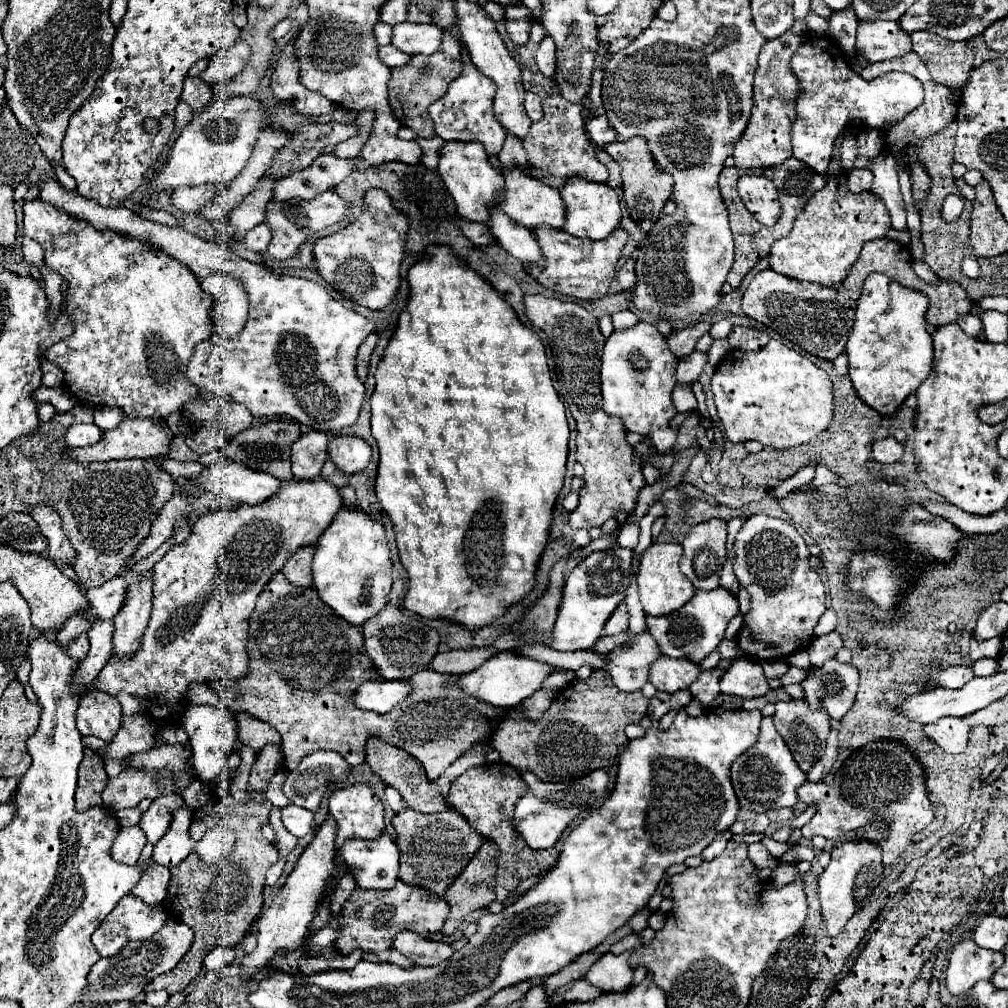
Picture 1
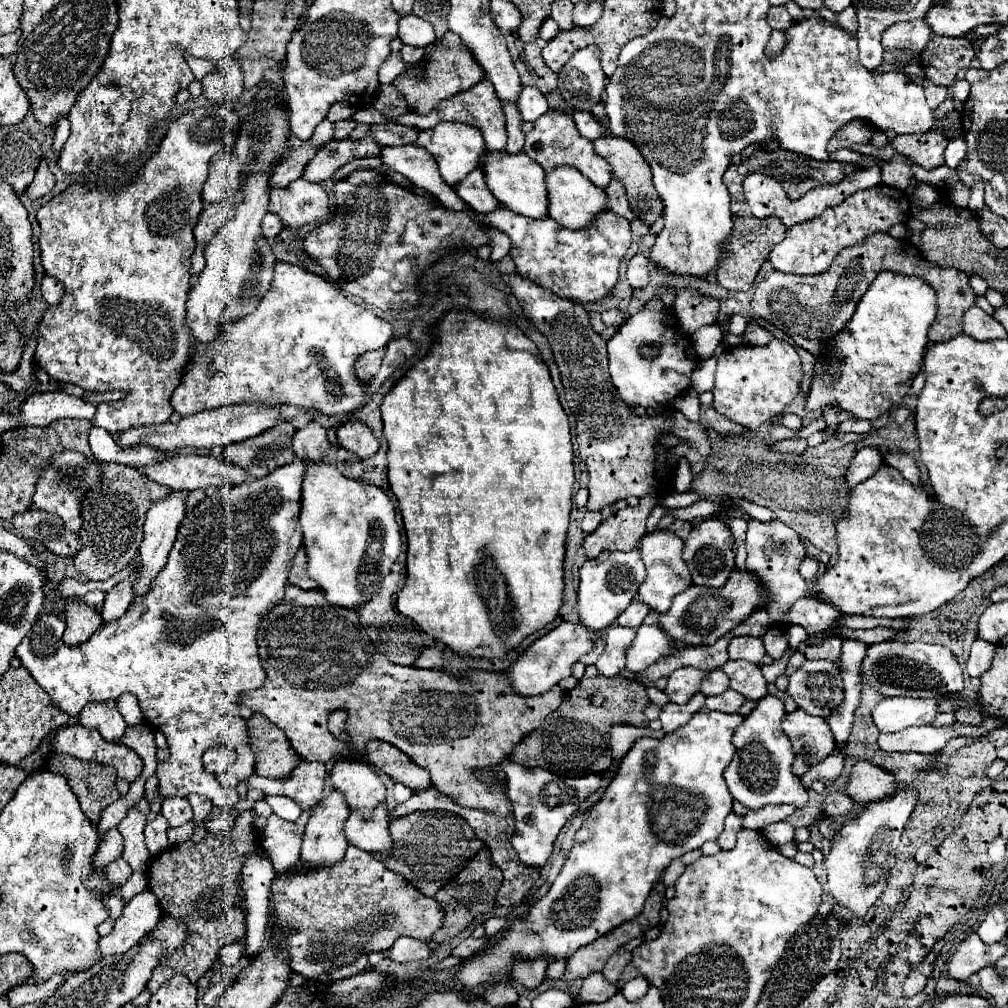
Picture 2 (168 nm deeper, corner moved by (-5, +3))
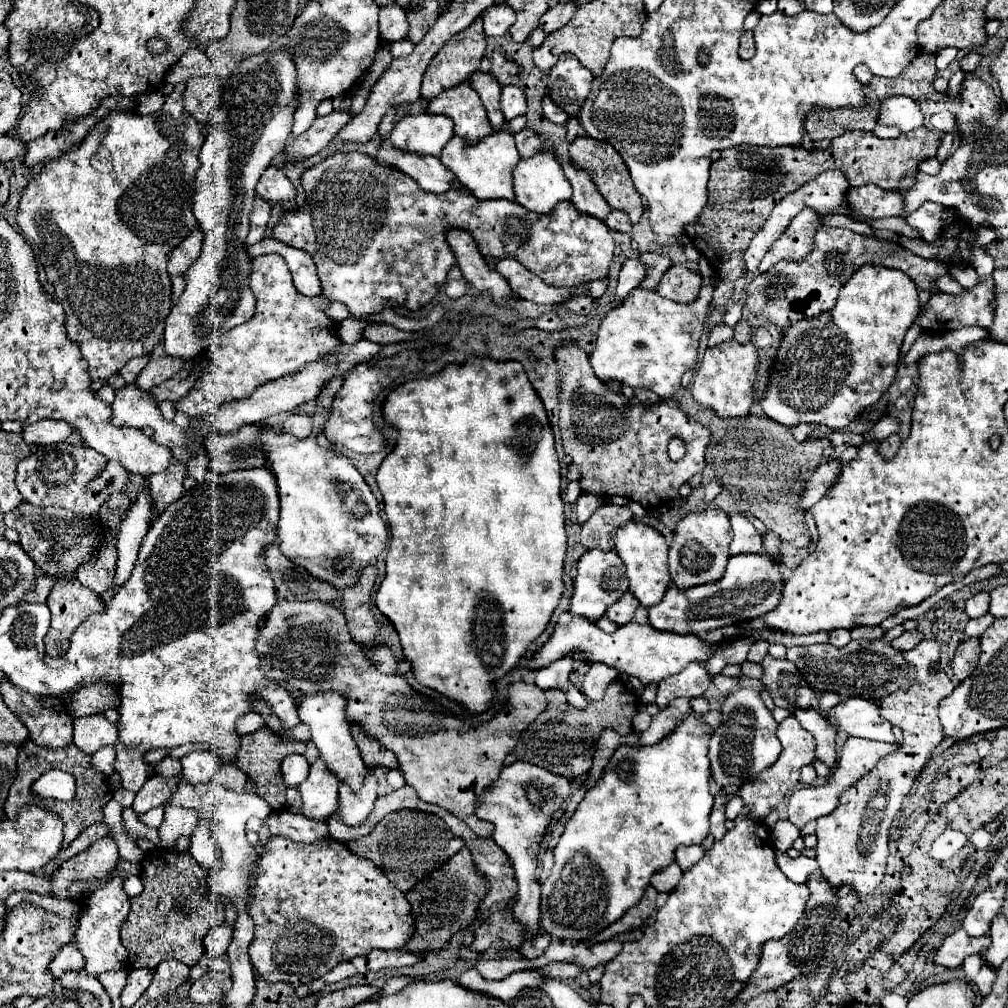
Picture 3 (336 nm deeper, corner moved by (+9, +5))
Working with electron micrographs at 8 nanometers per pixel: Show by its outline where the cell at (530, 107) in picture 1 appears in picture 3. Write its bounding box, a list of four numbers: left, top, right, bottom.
[501,85,527,121]

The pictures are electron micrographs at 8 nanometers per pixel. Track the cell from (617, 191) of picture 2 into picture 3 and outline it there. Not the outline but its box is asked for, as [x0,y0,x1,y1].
[605,209,631,233]

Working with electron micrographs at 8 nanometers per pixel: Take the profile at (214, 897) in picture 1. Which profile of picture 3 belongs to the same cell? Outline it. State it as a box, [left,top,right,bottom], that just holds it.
[121,849,225,969]

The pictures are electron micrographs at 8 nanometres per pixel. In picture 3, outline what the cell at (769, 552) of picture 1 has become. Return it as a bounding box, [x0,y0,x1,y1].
[729,515,763,555]

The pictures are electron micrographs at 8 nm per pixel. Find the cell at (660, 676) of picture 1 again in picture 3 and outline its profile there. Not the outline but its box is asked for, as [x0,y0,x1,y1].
[655,661,711,707]

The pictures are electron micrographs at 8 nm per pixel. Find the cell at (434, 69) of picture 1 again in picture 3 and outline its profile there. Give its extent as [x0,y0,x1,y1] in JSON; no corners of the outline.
[421,19,485,101]

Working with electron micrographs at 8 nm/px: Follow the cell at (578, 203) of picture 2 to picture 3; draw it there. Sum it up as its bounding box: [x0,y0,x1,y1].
[513,151,571,213]

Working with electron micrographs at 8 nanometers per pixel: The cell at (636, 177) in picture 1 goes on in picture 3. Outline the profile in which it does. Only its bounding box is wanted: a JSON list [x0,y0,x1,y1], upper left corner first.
[569,137,643,223]

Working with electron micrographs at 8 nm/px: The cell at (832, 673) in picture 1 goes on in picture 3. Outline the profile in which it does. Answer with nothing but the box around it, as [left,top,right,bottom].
[761,655,817,709]

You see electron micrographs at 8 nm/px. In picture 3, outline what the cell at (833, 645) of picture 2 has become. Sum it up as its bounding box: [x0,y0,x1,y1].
[787,635,915,701]

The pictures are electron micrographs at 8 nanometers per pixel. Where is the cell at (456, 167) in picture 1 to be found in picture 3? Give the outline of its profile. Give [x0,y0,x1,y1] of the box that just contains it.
[389,115,455,157]

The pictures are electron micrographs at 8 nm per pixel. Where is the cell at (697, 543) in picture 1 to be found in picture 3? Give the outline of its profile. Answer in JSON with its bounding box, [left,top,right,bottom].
[669,509,731,589]

